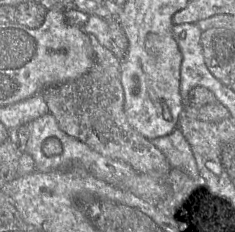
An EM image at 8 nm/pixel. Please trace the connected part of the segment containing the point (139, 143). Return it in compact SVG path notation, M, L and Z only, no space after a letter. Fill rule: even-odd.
M89 36L94 52L92 68L83 76L49 86L41 93L59 128L94 151L129 164L137 173L166 176L172 169L165 155L128 122L124 112L124 91L121 84L121 61L102 46L95 36Z

